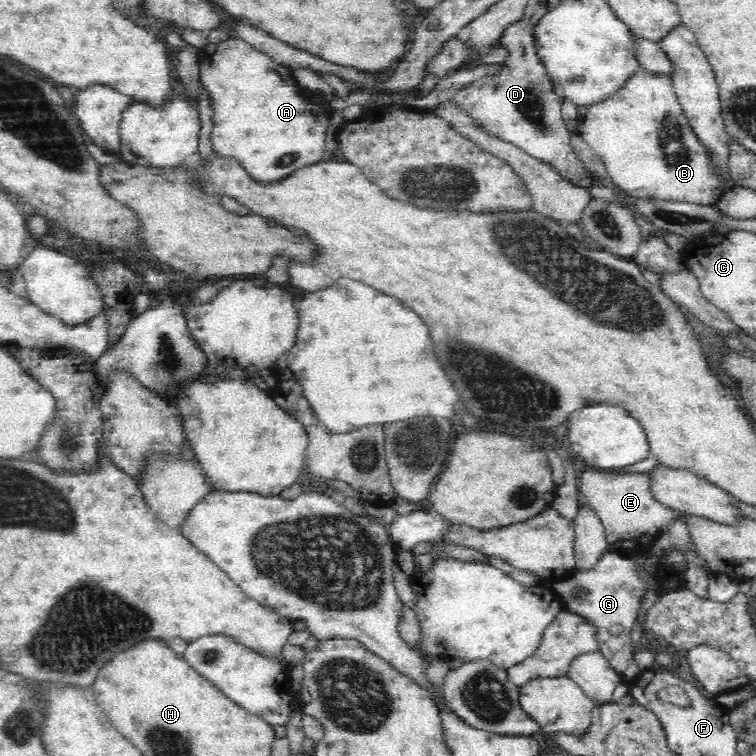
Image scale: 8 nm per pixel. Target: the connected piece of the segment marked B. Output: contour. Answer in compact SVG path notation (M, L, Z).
M646 69L637 70L622 90L618 90L604 102L578 106L578 133L604 161L607 176L625 196L647 201L678 201L697 205L716 205L719 198L735 186L730 172L721 176L713 162L711 150L700 142L693 131L679 98L674 91L672 79L666 75L655 75Z

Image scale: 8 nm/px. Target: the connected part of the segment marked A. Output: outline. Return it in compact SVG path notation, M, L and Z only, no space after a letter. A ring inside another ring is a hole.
M236 37L228 38L219 43L209 43L199 51L200 57L200 78L202 84L206 87L206 90L212 97L211 103L214 109L214 127L211 131L211 144L213 150L224 156L233 156L236 160L240 161L240 164L250 173L252 178L255 178L258 182L274 182L286 178L292 171L304 168L304 166L310 166L320 162L324 158L324 152L326 152L325 138L327 133L327 126L330 125L330 118L332 115L332 107L323 105L323 103L317 104L315 99L304 94L304 90L300 90L292 78L292 72L288 70L288 67L284 68L284 65L277 65L272 57L268 54L260 52L255 49L250 43L244 42L242 39Z

